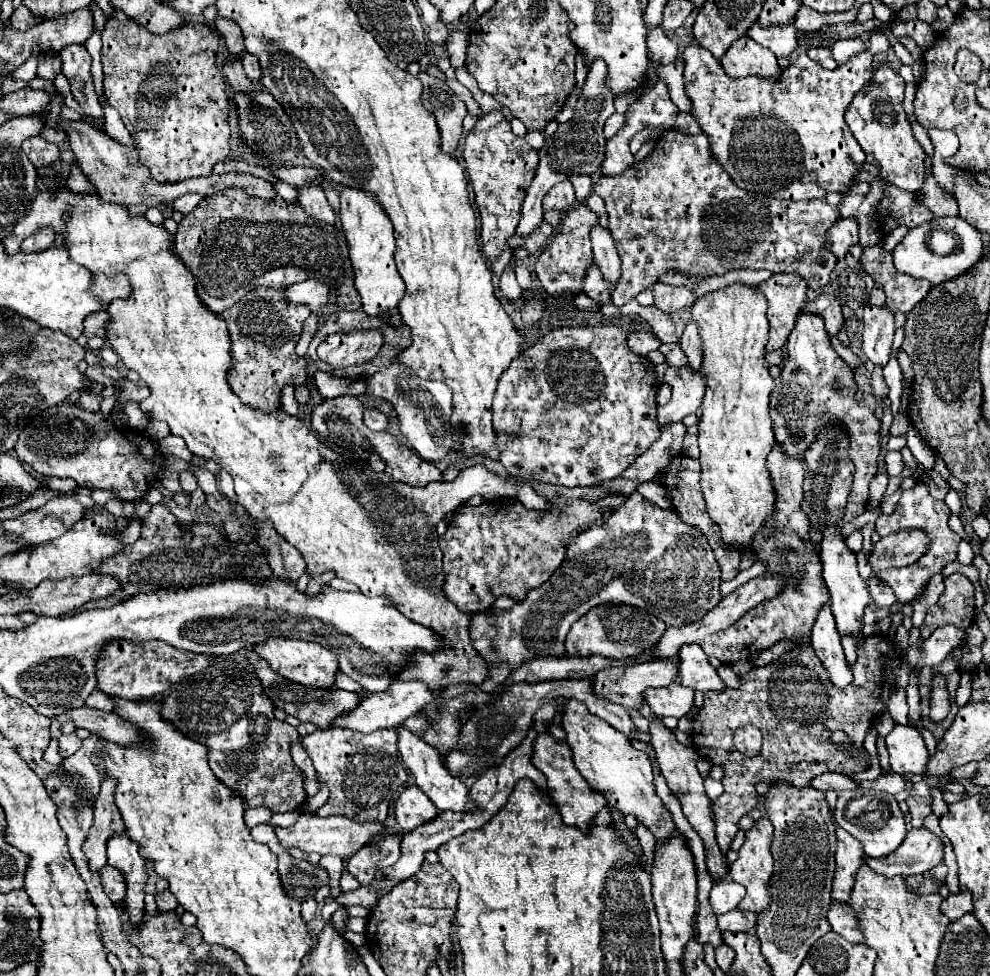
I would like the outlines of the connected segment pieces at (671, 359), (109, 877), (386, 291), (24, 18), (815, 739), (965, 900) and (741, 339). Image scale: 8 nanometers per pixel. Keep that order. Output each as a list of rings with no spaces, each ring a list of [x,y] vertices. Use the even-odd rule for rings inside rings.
[[[661,344],[659,352],[665,356],[667,366],[683,366],[685,364],[685,354],[681,352],[679,344]]]
[[[101,868],[101,886],[105,890],[105,894],[111,898],[113,906],[121,906],[125,900],[125,880],[121,880],[121,872],[117,872],[115,868]]]
[[[351,188],[341,190],[341,206],[339,206],[339,220],[349,244],[349,260],[355,274],[355,288],[361,296],[361,304],[367,316],[383,316],[389,310],[397,308],[401,298],[405,296],[405,282],[401,280],[393,252],[395,252],[395,236],[389,218],[385,212],[373,204],[373,196],[361,196],[361,192],[353,192]]]
[[[23,4],[13,12],[13,16],[11,16],[11,26],[13,26],[13,30],[27,30],[27,26],[35,26],[35,24],[39,24],[39,22],[43,22],[39,16],[35,16],[29,8],[25,8]]]
[[[869,636],[859,652],[857,664],[851,668],[853,682],[843,690],[829,684],[829,676],[825,676],[825,668],[821,668],[817,654],[811,646],[805,646],[787,650],[779,660],[741,676],[739,690],[727,688],[725,692],[705,694],[705,706],[693,720],[693,746],[701,756],[725,770],[721,780],[725,792],[713,804],[715,836],[723,856],[731,848],[739,830],[739,820],[757,806],[757,782],[787,782],[803,788],[823,772],[839,772],[845,776],[861,772],[847,752],[841,752],[829,742],[829,734],[843,728],[853,744],[863,744],[873,720],[887,708],[887,700],[895,686],[893,668],[899,664],[901,660],[885,638]],[[879,648],[887,648],[887,658],[883,658]],[[745,724],[753,724],[763,732],[765,746],[761,756],[745,758],[735,750],[733,734]]]
[[[959,892],[959,894],[951,894],[949,898],[943,900],[941,904],[941,912],[949,918],[949,920],[959,920],[961,916],[965,916],[967,912],[973,910],[973,902],[969,892]]]
[[[729,284],[721,290],[697,298],[691,306],[691,318],[697,322],[701,332],[701,372],[705,376],[705,396],[701,402],[703,414],[699,422],[701,490],[707,502],[709,516],[719,524],[725,544],[737,546],[739,550],[747,546],[751,550],[753,534],[763,528],[765,516],[773,512],[773,488],[769,484],[769,472],[765,468],[767,456],[775,444],[769,420],[769,392],[773,390],[773,378],[765,362],[765,344],[769,332],[767,300],[763,292],[757,292],[755,286]]]

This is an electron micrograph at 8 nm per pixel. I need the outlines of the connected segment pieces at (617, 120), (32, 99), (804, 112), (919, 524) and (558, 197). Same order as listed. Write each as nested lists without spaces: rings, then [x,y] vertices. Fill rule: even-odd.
[[[613,114],[613,116],[605,122],[603,133],[607,140],[613,137],[619,131],[619,128],[625,124],[623,118],[625,118],[625,116],[621,116],[621,114]]]
[[[23,88],[1,98],[1,108],[15,116],[39,112],[49,104],[51,104],[51,96],[45,90],[31,90],[31,88]]]
[[[872,32],[869,42],[868,49],[853,54],[837,70],[821,68],[807,56],[807,48],[799,45],[789,56],[789,68],[783,70],[781,84],[773,84],[773,80],[761,80],[759,76],[731,78],[725,74],[719,60],[715,60],[711,52],[705,52],[705,48],[693,44],[685,48],[683,78],[685,92],[691,100],[691,114],[695,116],[703,134],[707,134],[713,158],[725,168],[725,172],[741,190],[785,200],[807,200],[825,198],[829,192],[847,192],[857,182],[859,166],[865,164],[865,152],[849,132],[843,116],[855,94],[869,86],[873,78],[874,55],[890,48],[884,32]]]
[[[917,480],[915,488],[911,490],[905,490],[895,506],[895,512],[891,516],[879,516],[877,522],[875,522],[875,530],[879,536],[887,536],[887,534],[893,534],[893,532],[899,532],[899,530],[913,530],[913,528],[921,528],[929,534],[931,538],[931,546],[929,546],[929,552],[925,556],[921,556],[915,564],[911,566],[905,566],[905,568],[891,568],[891,570],[881,570],[877,572],[877,576],[889,584],[897,596],[897,602],[899,604],[907,604],[915,598],[915,594],[921,590],[921,586],[925,586],[937,572],[941,572],[949,562],[953,562],[957,558],[957,544],[961,542],[961,538],[949,530],[947,526],[947,518],[949,518],[949,508],[945,506],[945,502],[939,502],[935,498],[929,496],[927,492],[927,486]]]
[[[563,180],[561,184],[555,184],[545,200],[543,200],[543,210],[567,210],[575,202],[575,190],[569,180]]]

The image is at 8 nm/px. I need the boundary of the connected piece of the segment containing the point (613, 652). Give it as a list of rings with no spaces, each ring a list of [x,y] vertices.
[[[601,604],[597,608],[591,608],[585,616],[581,616],[581,620],[573,624],[565,640],[565,648],[569,656],[603,654],[607,658],[625,660],[627,656],[641,652],[641,648],[649,648],[649,644],[655,644],[663,632],[665,624],[641,608],[633,608],[627,604]]]

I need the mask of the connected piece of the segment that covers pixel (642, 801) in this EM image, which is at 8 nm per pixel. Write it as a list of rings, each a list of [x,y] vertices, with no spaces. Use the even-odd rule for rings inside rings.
[[[567,700],[565,704],[563,730],[567,732],[567,744],[573,750],[573,762],[587,784],[597,788],[599,792],[605,792],[605,798],[617,810],[621,810],[625,816],[633,814],[637,820],[649,826],[659,842],[665,842],[675,832],[675,824],[661,798],[655,794],[649,756],[641,750],[635,750],[623,732],[615,730],[599,716],[589,714],[587,706],[577,700]]]

